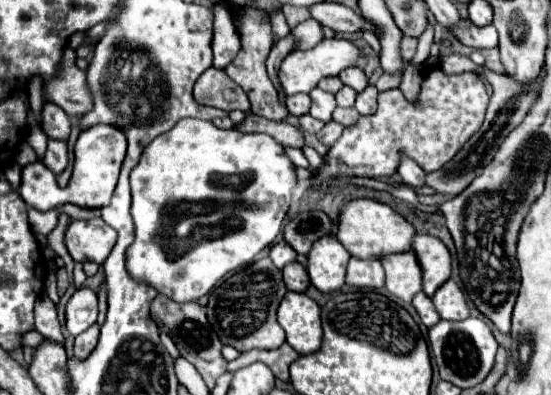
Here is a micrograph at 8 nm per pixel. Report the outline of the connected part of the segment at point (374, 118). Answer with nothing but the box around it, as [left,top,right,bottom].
[315,67,489,183]

